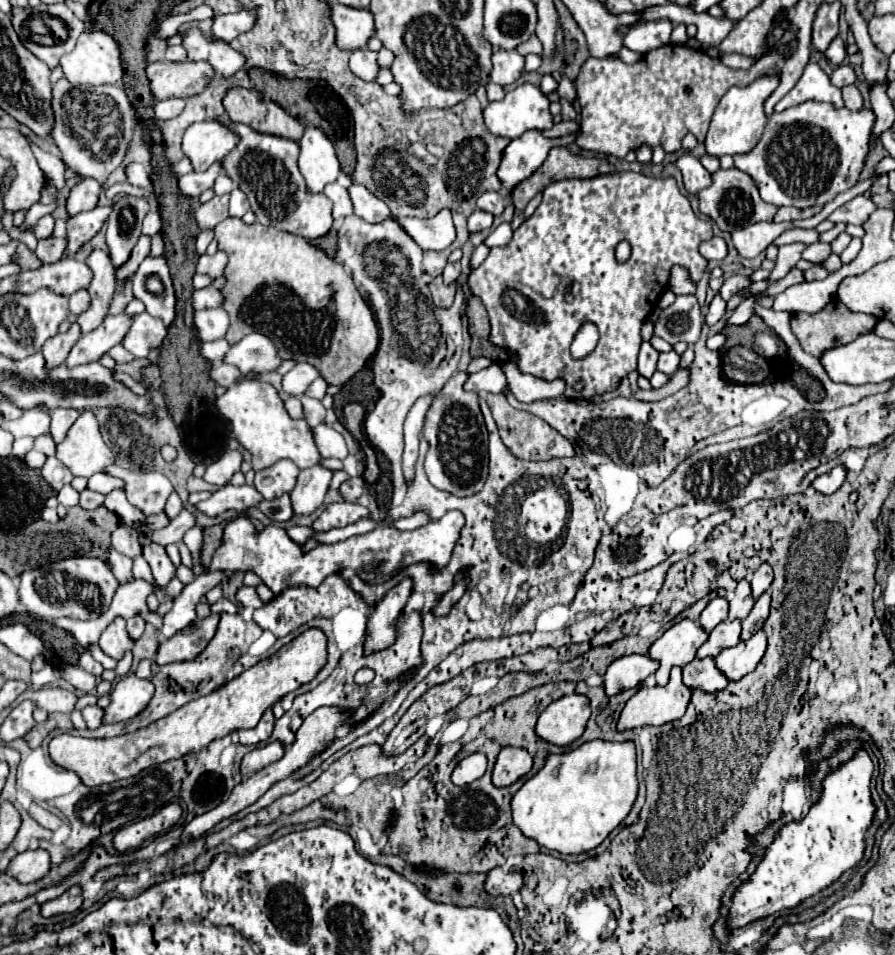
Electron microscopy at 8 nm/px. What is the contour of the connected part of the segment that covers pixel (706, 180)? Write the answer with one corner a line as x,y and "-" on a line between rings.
692,154
680,156
678,162
676,162
676,166
682,172
686,192
692,194
692,196
696,196
700,190
704,190
704,188
708,188
712,184
712,174

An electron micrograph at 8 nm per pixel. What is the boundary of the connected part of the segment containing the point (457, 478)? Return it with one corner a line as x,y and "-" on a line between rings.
456,372
444,388
436,394
424,422
424,438
428,440
428,454
424,460
424,470
428,480
444,492
458,498
478,494
488,478
488,432
478,406
478,394
466,392
462,388
466,372

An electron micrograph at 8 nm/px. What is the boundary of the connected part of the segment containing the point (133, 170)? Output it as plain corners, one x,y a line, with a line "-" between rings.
130,162
126,166
126,178
132,186
140,186
140,188
152,188
152,182
148,180
150,178
150,168
144,166
144,164
138,164
138,162

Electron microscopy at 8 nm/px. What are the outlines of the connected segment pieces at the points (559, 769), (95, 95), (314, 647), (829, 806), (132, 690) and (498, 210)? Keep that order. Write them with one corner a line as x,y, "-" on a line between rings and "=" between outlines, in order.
592,740
580,748
554,754
512,798
514,824
524,836
560,854
582,854
606,840
628,816
638,794
636,748
632,742
=
62,78
52,92
52,108
56,112
56,132
52,132
52,138
62,150
64,162
80,176
90,176
104,184
108,174
122,164
134,132
134,110
124,88
120,84
72,86
=
308,628
270,658
260,660
256,666
248,668
222,688
188,702
176,712
156,720
156,724
150,724
148,728
104,740
60,734
54,736
50,742
50,756
58,766
76,772
84,784
94,788
100,784
132,778
144,768
168,762
172,758
182,758
190,752
200,752
212,740
224,738
234,730
254,728
266,708
270,708
288,692
300,688
302,684
308,684
326,664
326,646
326,634
320,628
=
860,750
848,764
842,764
822,782
824,794
810,808
808,816
802,822
786,824
766,850
752,878
736,888
728,918
730,928
746,926
752,920
794,908
860,862
864,854
864,832
874,816
870,798
872,768
870,756
=
130,674
122,682
118,682
114,692
110,694
112,704
104,710
106,712
104,722
110,724
110,722
130,720
132,716
142,712
146,708
148,700
152,698
152,688
154,688
154,684
150,680
140,680
134,674
=
484,192
478,198
478,208
494,216
500,216
504,212
504,196
500,192

